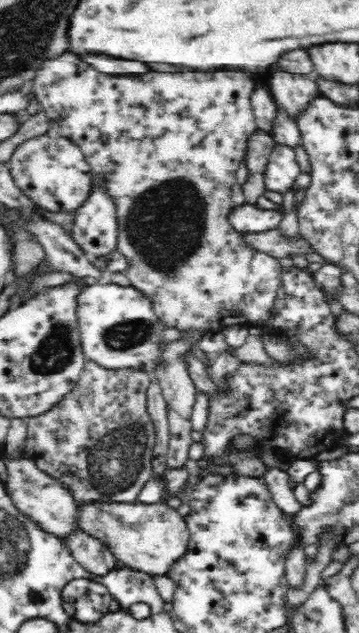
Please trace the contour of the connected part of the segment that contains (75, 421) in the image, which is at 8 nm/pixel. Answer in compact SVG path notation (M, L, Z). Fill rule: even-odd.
M88 359L77 386L49 410L26 417L27 434L23 457L53 478L76 502L72 530L61 537L75 560L93 574L107 574L116 558L103 539L89 535L80 526L83 508L91 504L133 504L152 480L152 456L156 426L148 413L147 373L119 370ZM113 398L127 398L126 404L109 404Z

